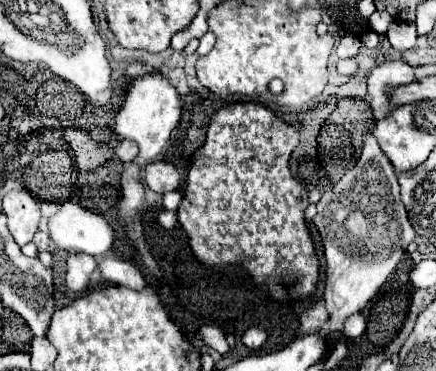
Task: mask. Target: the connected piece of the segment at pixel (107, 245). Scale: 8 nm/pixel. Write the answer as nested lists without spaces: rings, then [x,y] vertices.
[[[71,202],[63,204],[61,210],[53,218],[49,218],[49,236],[61,252],[85,252],[91,256],[107,254],[115,242],[115,230],[103,214],[89,212],[83,206]]]

